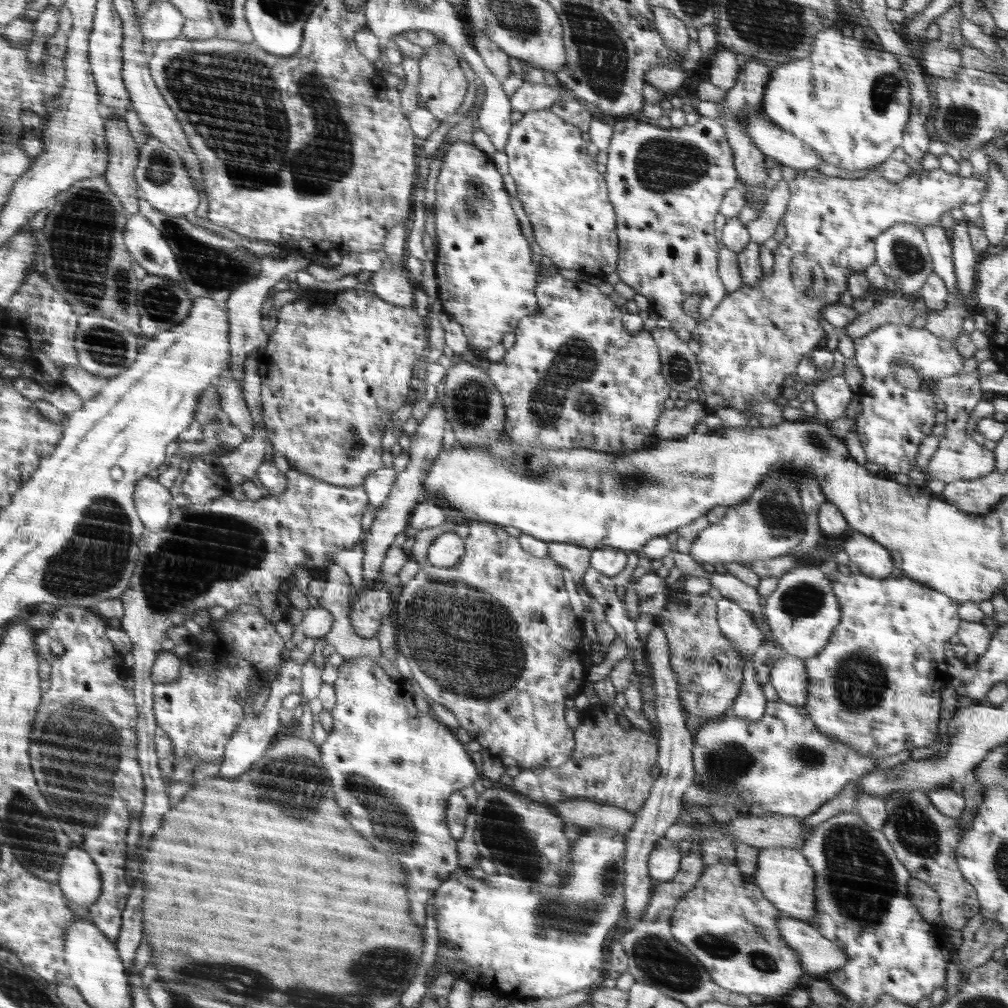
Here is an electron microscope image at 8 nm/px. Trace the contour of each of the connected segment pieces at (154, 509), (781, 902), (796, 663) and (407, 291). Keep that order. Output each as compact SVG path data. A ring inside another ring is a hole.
M146 476L137 482L134 500L138 514L146 528L152 532L164 530L169 523L172 500L175 492L158 483L157 479Z
M776 847L759 850L754 881L784 917L806 921L817 916L814 875L814 869L810 868L806 858L800 854L800 848Z
M787 655L776 660L769 682L778 692L779 700L796 707L804 707L808 701L809 678L805 659Z
M382 268L371 274L374 294L386 302L394 303L396 306L415 308L414 292L416 281L403 271L390 271Z

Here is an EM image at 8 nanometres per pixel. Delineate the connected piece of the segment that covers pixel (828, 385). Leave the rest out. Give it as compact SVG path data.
M835 376L820 380L809 390L810 398L815 402L818 416L825 421L838 420L846 415L846 408L852 398L852 389L845 376Z

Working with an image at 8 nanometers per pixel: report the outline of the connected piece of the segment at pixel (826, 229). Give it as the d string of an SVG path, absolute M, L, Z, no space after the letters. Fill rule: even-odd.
M931 169L922 171L910 171L906 178L893 183L890 179L884 178L881 171L870 171L863 178L846 179L836 176L827 176L820 171L807 170L798 171L796 177L787 182L791 195L790 202L784 216L784 225L786 226L786 237L784 240L779 242L778 247L775 249L775 267L774 272L770 276L763 277L760 283L755 286L748 286L743 284L738 290L731 292L728 297L726 297L720 305L717 306L716 312L713 316L705 319L704 328L702 330L702 335L700 335L700 352L696 355L699 369L701 372L701 379L698 387L702 388L704 394L706 395L706 402L704 402L707 414L714 414L719 416L722 423L719 426L722 427L732 427L732 428L742 428L743 426L749 426L750 418L758 418L763 427L771 427L774 425L781 425L784 422L782 418L782 410L789 405L786 402L786 398L782 396L782 388L784 388L784 378L792 372L797 372L797 366L800 364L802 359L808 354L812 354L817 348L825 346L827 342L826 337L826 326L822 326L822 322L826 322L824 314L822 314L823 306L836 305L838 306L842 302L842 298L846 298L846 294L850 294L849 291L849 276L854 273L863 273L866 268L870 265L874 265L876 261L876 240L880 237L885 230L888 230L892 225L897 225L898 223L907 223L914 225L921 231L925 226L938 225L940 221L940 216L949 212L952 209L960 208L963 204L980 204L982 200L981 196L987 187L987 182L983 177L972 174L970 176L960 177L958 174L952 174L946 172L942 169ZM798 254L804 254L814 258L822 267L825 274L826 288L824 293L818 298L810 297L810 294L798 290L798 282L794 282L794 258L798 258Z

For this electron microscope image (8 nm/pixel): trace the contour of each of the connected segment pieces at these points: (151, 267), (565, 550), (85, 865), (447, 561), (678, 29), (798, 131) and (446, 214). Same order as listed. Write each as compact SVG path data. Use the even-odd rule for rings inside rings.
M133 214L125 230L126 246L131 256L148 274L181 282L181 269L165 235L141 214Z
M548 543L549 557L555 562L558 562L559 566L564 566L572 577L574 577L574 583L578 582L580 578L584 577L584 572L588 571L588 560L590 560L590 550L588 547L582 548L571 543Z
M73 844L69 852L65 854L64 864L61 866L61 874L58 886L64 892L65 898L73 905L90 908L98 897L101 896L101 886L104 880L101 878L100 868L93 861L93 857L82 847Z
M454 531L442 534L428 548L427 559L432 566L449 569L456 566L465 554L465 541Z
M663 6L654 7L654 18L657 29L665 40L665 45L677 53L686 51L689 34L687 33L688 27L682 22L682 19L674 16Z
M838 28L818 33L806 58L773 68L773 78L765 94L763 114L776 127L810 144L826 164L844 170L864 170L889 159L904 141L905 127L913 112L913 84L911 76L900 67L898 54L880 50L876 54L860 52L860 42L842 34Z
M468 142L452 143L442 159L442 166L435 185L436 201L433 206L437 245L431 255L430 271L437 279L438 297L443 312L462 325L469 348L481 355L502 342L506 332L516 329L518 320L540 313L536 302L536 268L532 264L530 246L520 230L520 222L510 206L508 192L502 176L494 164L488 164L488 156Z

